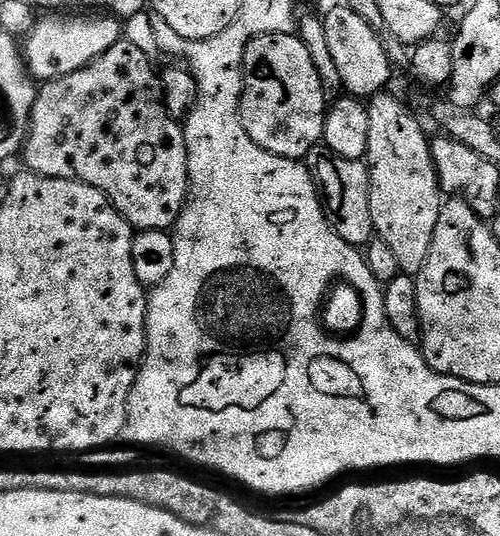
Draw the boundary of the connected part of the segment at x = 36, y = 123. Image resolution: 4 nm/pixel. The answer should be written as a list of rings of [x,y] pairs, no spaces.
[[[121,40],[117,44],[113,44],[113,48],[109,48],[109,52],[105,52],[101,58],[95,59],[85,68],[81,68],[69,76],[61,76],[46,83],[47,118],[32,117],[29,127],[29,145],[22,151],[21,158],[27,161],[26,169],[32,174],[40,174],[46,178],[73,178],[77,182],[84,182],[93,188],[97,188],[136,231],[170,231],[176,220],[181,216],[184,206],[187,205],[187,153],[185,152],[185,136],[183,135],[182,125],[172,118],[171,113],[167,111],[167,106],[163,102],[161,78],[157,70],[155,74],[151,63],[153,63],[151,56],[141,52],[141,49],[137,48],[136,45]]]

